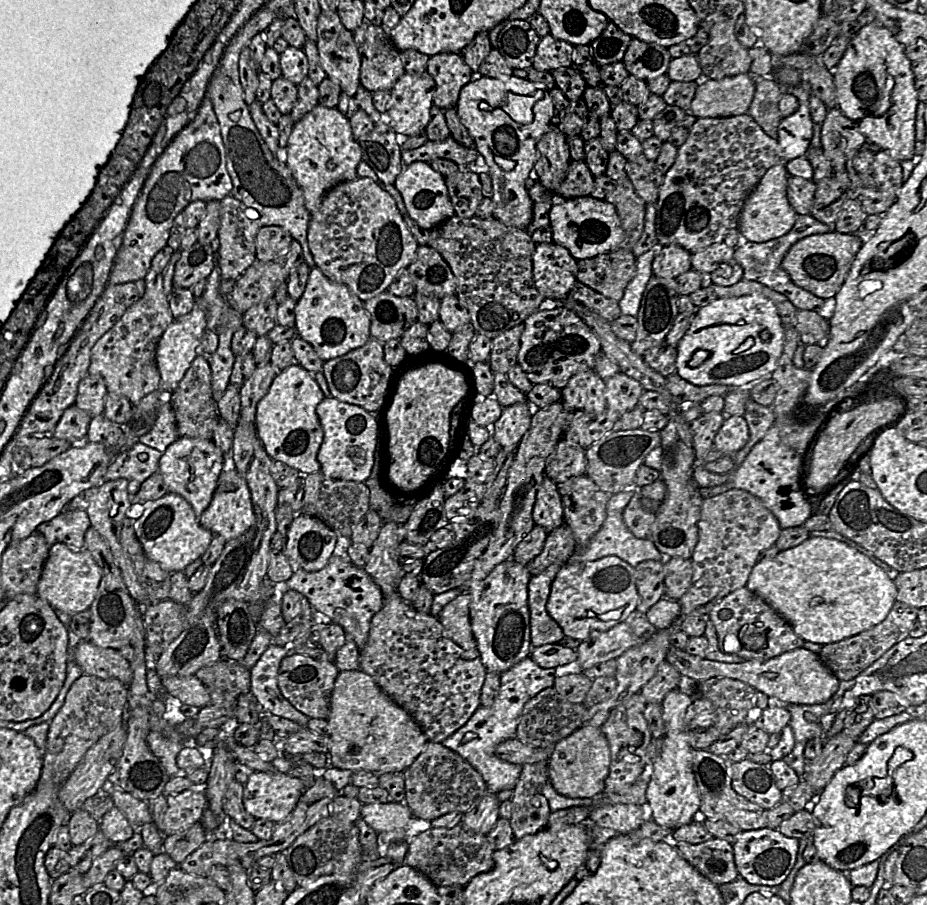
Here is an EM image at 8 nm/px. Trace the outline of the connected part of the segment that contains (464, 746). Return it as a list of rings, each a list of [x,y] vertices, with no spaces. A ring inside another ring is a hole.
[[[531,657],[524,658],[519,663],[500,674],[500,690],[494,704],[491,707],[480,706],[465,725],[442,742],[445,747],[459,754],[476,769],[487,784],[488,791],[497,794],[503,801],[512,798],[512,793],[522,772],[522,766],[498,758],[496,748],[500,743],[517,737],[517,726],[524,705],[542,690],[552,688],[555,679],[556,671],[554,668],[542,668],[533,661]]]

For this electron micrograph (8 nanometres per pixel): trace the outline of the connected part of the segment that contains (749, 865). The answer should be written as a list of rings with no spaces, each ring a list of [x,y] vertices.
[[[764,827],[740,831],[732,846],[739,876],[751,884],[779,886],[795,864],[799,840],[786,837],[778,829]]]

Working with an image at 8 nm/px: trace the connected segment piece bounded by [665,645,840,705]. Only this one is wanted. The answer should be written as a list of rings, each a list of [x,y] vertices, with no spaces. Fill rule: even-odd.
[[[670,646],[666,659],[681,675],[704,682],[711,678],[731,678],[742,681],[756,691],[773,697],[779,702],[790,704],[822,704],[827,702],[838,690],[838,678],[822,663],[819,655],[810,650],[797,648],[773,659],[745,660],[741,663],[724,663],[700,658]]]

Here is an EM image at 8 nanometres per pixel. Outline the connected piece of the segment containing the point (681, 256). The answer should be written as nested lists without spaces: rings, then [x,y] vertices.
[[[677,244],[659,245],[652,261],[652,274],[675,279],[691,268],[691,253]]]

